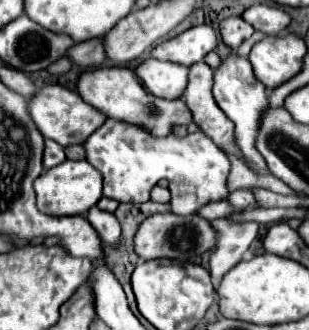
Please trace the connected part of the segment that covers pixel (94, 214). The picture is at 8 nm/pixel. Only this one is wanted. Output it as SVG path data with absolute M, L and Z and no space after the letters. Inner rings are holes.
M93 207L87 213L87 221L99 233L101 241L107 241L109 245L117 245L119 243L121 227L119 227L119 223L117 223L117 219L115 219L113 213L107 213L107 211L101 211L99 207Z

